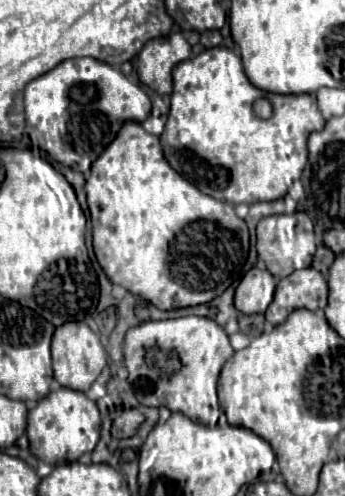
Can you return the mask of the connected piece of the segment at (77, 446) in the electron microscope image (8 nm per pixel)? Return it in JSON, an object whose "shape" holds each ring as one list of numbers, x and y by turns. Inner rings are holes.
{"shape":[[59,388,47,394,29,412,29,424,27,424,29,450,39,460,51,466,63,462,75,462,79,460,81,454,91,452,99,442,99,432,101,432,101,416,97,404,89,400,83,392,71,388]]}

